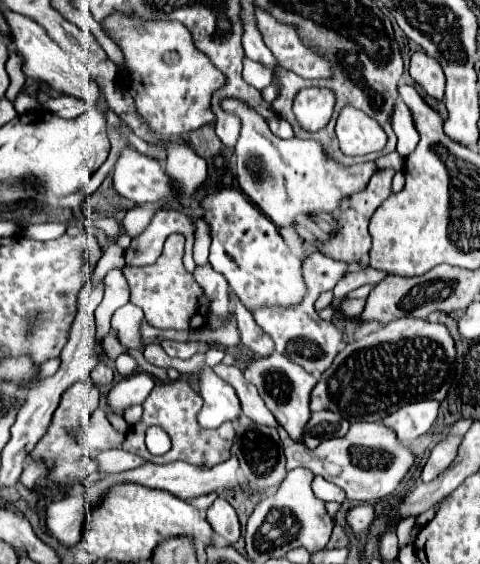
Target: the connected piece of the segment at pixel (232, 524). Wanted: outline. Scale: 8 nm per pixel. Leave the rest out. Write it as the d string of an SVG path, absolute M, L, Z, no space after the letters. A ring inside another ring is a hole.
M218 497L214 501L214 505L206 513L206 519L212 525L212 529L220 537L226 539L226 543L234 545L240 539L240 521L238 521L238 515L236 515L234 507L224 497Z

